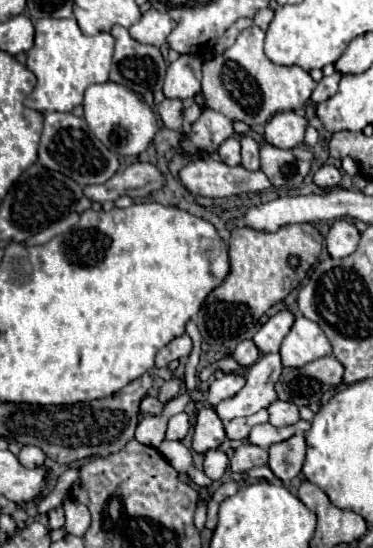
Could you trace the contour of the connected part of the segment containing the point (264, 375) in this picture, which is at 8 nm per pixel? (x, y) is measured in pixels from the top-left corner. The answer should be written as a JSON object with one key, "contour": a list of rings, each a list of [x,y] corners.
{"contour":[[[264,354],[246,372],[246,386],[230,400],[212,406],[222,422],[236,416],[250,416],[262,408],[268,408],[276,400],[274,384],[282,372],[280,354]]]}

